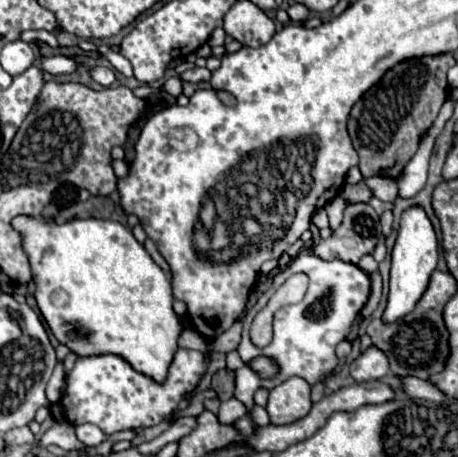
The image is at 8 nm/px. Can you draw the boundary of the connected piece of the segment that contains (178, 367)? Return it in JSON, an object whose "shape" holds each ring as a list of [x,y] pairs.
{"shape":[[[179,349],[175,361],[169,369],[169,379],[165,385],[151,381],[141,373],[135,373],[127,361],[121,357],[83,357],[75,361],[73,371],[65,377],[65,391],[63,391],[63,405],[67,411],[67,419],[71,425],[93,423],[105,433],[117,433],[133,427],[151,427],[163,421],[177,403],[183,399],[187,391],[193,391],[207,371],[207,363],[199,351],[193,349]]]}

